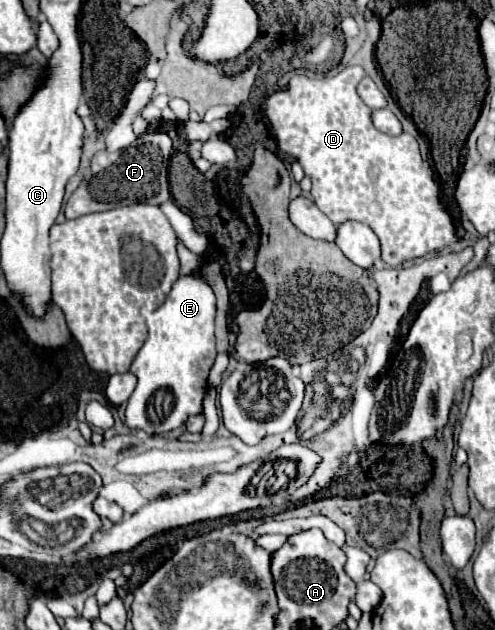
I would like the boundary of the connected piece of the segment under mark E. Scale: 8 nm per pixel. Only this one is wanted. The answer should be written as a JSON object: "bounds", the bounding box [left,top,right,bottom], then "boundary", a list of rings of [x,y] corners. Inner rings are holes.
{"bounds":[125,276,217,434],"boundary":[[[181,276],[169,296],[165,298],[165,302],[161,306],[155,308],[155,312],[147,318],[147,326],[149,326],[149,338],[145,340],[145,344],[141,346],[139,354],[135,356],[133,364],[131,364],[131,372],[137,376],[137,388],[131,394],[129,402],[127,402],[127,418],[125,424],[129,428],[135,430],[143,430],[147,434],[165,434],[171,430],[177,430],[179,426],[185,424],[185,420],[189,416],[197,416],[203,412],[203,398],[205,392],[209,388],[209,372],[215,364],[217,358],[217,348],[215,348],[215,294],[211,290],[211,286],[207,282],[203,282],[199,276]],[[161,388],[169,388],[175,396],[171,410],[167,412],[167,408],[159,408],[151,406],[151,398],[161,390]]]}

